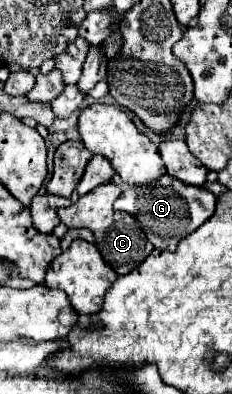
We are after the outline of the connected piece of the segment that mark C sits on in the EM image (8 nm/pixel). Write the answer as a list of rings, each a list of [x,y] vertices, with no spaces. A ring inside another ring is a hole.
[[[107,183],[101,185],[97,189],[93,189],[91,193],[79,197],[77,203],[73,203],[71,207],[63,207],[57,211],[59,219],[71,229],[89,229],[95,233],[95,245],[99,249],[99,253],[103,255],[105,263],[117,271],[117,275],[127,275],[129,271],[133,271],[139,263],[143,263],[149,253],[153,251],[153,245],[149,243],[149,239],[143,235],[143,229],[137,225],[137,221],[129,215],[129,213],[121,213],[113,209],[115,199],[121,195],[121,189],[115,183]]]

